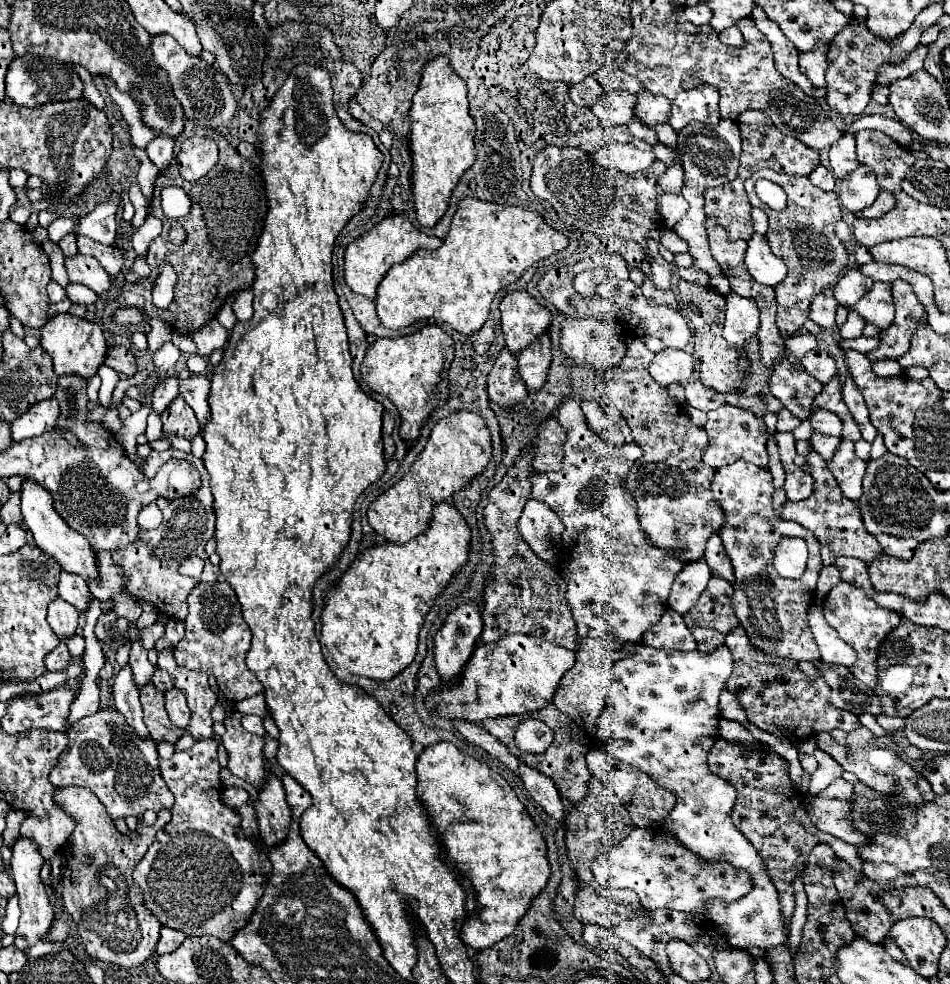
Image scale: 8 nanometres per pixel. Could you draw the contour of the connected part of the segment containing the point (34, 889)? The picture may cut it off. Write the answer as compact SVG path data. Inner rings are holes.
M19 836L19 840L15 842L13 846L13 858L11 858L11 874L13 874L13 880L15 880L15 886L17 886L17 894L19 894L19 906L21 906L21 920L19 920L19 928L17 928L17 936L15 936L15 946L19 950L27 950L31 948L33 944L41 942L49 930L51 930L51 924L53 924L53 908L49 904L49 896L45 892L45 886L39 878L39 872L41 872L41 866L43 866L43 856L39 854L37 846L25 838L25 836Z

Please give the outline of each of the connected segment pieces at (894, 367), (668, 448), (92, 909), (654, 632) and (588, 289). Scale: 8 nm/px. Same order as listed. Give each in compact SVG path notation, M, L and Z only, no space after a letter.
M879 360L873 364L873 372L875 372L875 376L891 378L891 376L901 374L901 366L897 364L897 360Z
M631 338L627 344L627 354L621 358L621 362L613 368L615 372L615 384L611 384L611 400L621 410L623 418L627 420L635 442L643 448L643 456L631 466L627 474L627 488L633 494L633 500L637 502L637 516L641 528L647 532L647 536L653 540L653 544L665 552L677 554L683 562L699 560L705 552L705 542L713 532L719 532L723 524L723 512L721 506L713 500L711 494L711 480L715 470L705 466L701 456L703 448L707 446L707 434L703 428L695 426L689 416L677 406L647 372L649 362L653 360L653 352L647 350L647 346L639 338Z
M55 788L53 796L57 806L75 820L75 830L71 832L69 842L61 848L61 856L65 860L61 884L63 906L79 930L85 952L95 960L121 968L131 968L145 962L155 952L161 922L145 908L143 892L135 886L131 872L153 844L155 834L171 820L171 810L163 808L153 826L141 821L135 830L121 836L105 812L105 806L89 788Z
M665 610L661 620L643 636L643 642L653 648L692 651L696 641L687 628L683 616L675 610Z
M593 268L593 270L585 270L581 274L575 276L573 280L573 288L585 296L585 298L593 298L597 294L597 286L607 278L609 274L605 272L605 268Z

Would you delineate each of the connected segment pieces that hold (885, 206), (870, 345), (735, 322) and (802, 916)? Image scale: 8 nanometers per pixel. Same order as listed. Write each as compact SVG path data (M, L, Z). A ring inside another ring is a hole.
M881 192L877 200L865 210L865 216L883 216L893 208L893 204L895 204L895 198L889 192Z
M877 334L875 338L865 338L865 336L861 336L861 338L857 338L857 340L849 340L849 342L839 340L839 346L841 346L841 348L853 348L853 350L869 352L869 350L877 348L879 342L881 342L881 334Z
M727 294L727 316L723 338L737 348L737 368L741 374L749 376L751 360L743 350L745 342L749 342L759 330L759 308L751 298L743 298L739 294Z
M797 875L793 887L795 890L795 910L793 918L790 922L790 935L788 938L788 944L791 948L791 954L795 958L797 949L800 945L802 938L802 929L807 918L807 896L804 890L803 878Z

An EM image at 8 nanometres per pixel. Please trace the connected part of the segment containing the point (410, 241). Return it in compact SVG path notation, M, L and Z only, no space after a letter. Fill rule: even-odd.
M389 214L379 224L375 224L369 232L365 232L363 236L359 236L357 240L353 240L347 246L347 250L345 250L345 282L353 292L359 292L373 300L379 282L383 280L383 276L387 274L387 270L393 264L403 262L419 248L435 250L441 244L443 244L441 238L427 236L425 232L415 228L405 214Z

